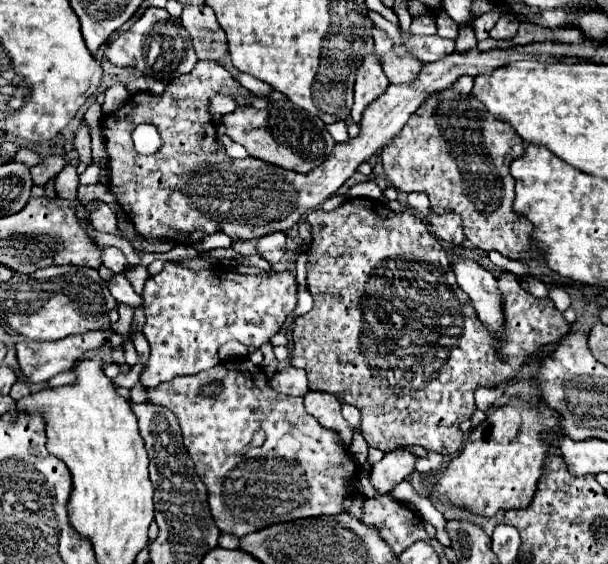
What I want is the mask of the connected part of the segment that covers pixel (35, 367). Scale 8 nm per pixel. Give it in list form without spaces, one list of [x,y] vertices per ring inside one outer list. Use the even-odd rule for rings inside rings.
[[[90,331],[84,335],[72,335],[52,343],[20,341],[16,345],[16,357],[22,373],[32,383],[44,383],[56,373],[68,371],[78,363],[84,353],[100,349],[104,345],[104,331]]]

